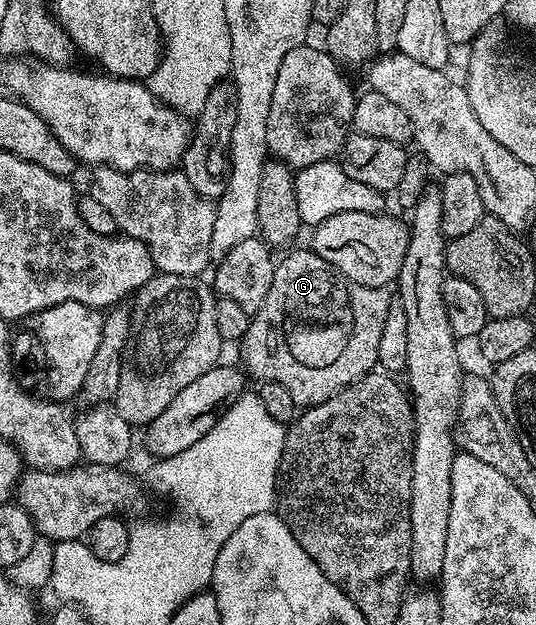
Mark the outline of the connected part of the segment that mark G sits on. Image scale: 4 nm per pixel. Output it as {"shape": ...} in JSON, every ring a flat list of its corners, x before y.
{"shape":[[297,249,290,251,295,253,288,254,274,266,267,298,251,316,248,331,241,339,241,364,253,380,255,377,255,382,280,383,288,395,292,395,295,406,309,407,332,399,332,395,347,389,378,365,380,334,384,331,384,318,388,316,392,293,386,287,348,281,331,269,327,261,320,259,313,249]]}

